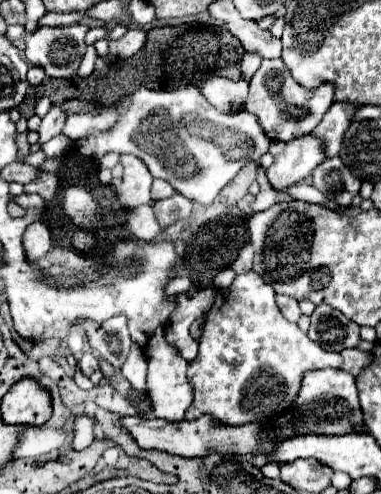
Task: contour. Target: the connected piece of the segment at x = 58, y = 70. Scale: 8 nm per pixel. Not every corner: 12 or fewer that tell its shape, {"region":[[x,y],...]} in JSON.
{"region":[[38,27],[26,35],[26,61],[48,77],[74,77],[86,31]]}

